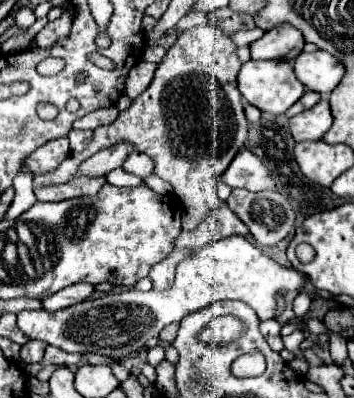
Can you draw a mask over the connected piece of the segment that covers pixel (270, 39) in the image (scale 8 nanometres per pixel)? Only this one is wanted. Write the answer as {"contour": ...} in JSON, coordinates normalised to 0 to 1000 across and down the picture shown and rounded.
{"contour":[[[785,65],[757,75],[734,101],[706,111],[712,151],[831,151],[859,121],[859,95],[831,65]]]}

